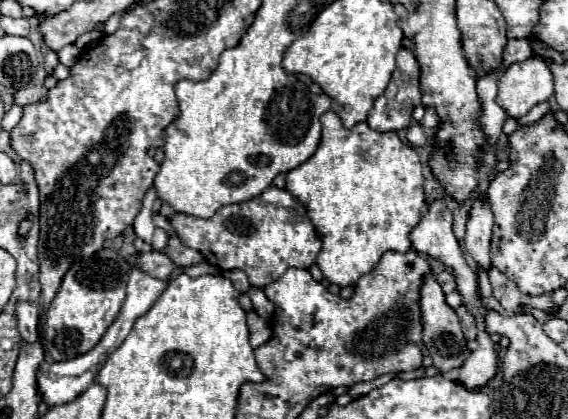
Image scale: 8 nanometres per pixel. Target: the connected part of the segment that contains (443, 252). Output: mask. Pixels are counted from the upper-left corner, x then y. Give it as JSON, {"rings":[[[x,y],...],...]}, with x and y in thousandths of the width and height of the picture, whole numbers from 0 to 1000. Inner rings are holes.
{"rings":[[[764,477],[754,487],[750,496],[750,511],[743,516],[743,525],[736,530],[736,539],[722,554],[722,578],[725,578],[725,597],[732,597],[736,606],[746,606],[746,611],[757,611],[764,621],[775,621],[785,640],[796,644],[799,663],[803,663],[803,678],[806,678],[806,697],[813,702],[813,716],[820,726],[820,735],[835,749],[835,754],[845,754],[856,745],[852,726],[845,721],[845,706],[838,706],[838,692],[842,692],[842,659],[835,654],[835,644],[820,630],[820,616],[817,616],[817,601],[799,563],[799,549],[796,549],[796,501],[789,496],[789,487],[782,477]]]}

